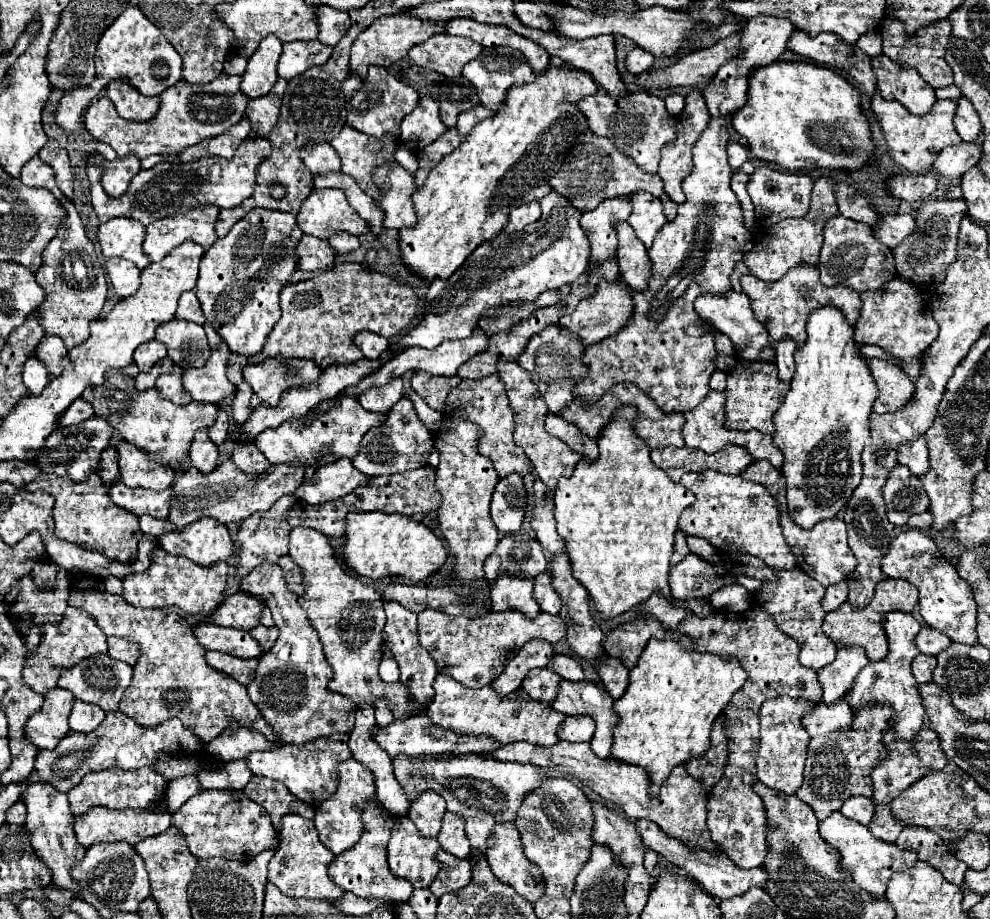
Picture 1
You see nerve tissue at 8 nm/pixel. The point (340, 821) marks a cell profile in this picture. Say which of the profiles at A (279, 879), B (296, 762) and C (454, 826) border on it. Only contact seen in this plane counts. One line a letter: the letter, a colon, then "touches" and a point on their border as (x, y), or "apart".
A: touches (320, 840)
B: touches (337, 783)
C: apart

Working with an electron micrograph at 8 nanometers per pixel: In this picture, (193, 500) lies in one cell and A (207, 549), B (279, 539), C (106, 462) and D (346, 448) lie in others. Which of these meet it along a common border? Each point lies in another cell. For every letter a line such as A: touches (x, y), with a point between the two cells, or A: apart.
A: touches (201, 518)
B: touches (267, 509)
C: apart
D: touches (289, 464)

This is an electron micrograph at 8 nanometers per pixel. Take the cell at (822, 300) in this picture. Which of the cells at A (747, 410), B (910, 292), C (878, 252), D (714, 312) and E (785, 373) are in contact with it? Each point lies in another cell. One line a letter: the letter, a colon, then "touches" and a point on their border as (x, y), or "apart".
A: apart
B: touches (860, 308)
C: touches (836, 284)
D: touches (755, 316)
E: touches (787, 338)

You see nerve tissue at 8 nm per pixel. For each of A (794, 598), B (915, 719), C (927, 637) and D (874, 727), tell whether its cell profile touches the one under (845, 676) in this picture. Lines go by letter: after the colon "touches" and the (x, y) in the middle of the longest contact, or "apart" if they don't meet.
A: touches (831, 661)
B: touches (854, 678)
C: apart
D: apart

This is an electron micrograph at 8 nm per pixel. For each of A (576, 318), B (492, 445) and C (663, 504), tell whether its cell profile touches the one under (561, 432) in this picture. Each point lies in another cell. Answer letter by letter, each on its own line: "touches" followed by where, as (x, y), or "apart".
A: apart
B: apart
C: touches (598, 453)

